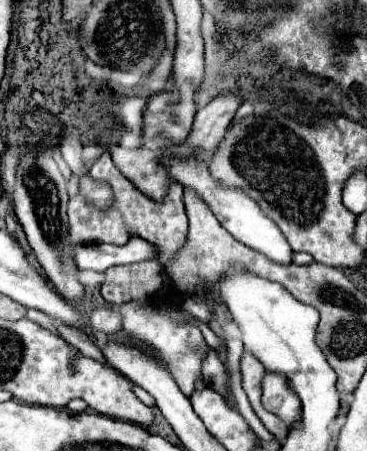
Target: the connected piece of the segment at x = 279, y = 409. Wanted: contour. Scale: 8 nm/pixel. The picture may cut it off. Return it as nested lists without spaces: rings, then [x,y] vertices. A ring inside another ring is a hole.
[[[266,370],[266,376],[262,378],[262,404],[288,428],[298,424],[298,420],[302,418],[302,406],[298,396],[294,396],[294,390],[290,388],[290,382],[282,374],[270,370]]]

